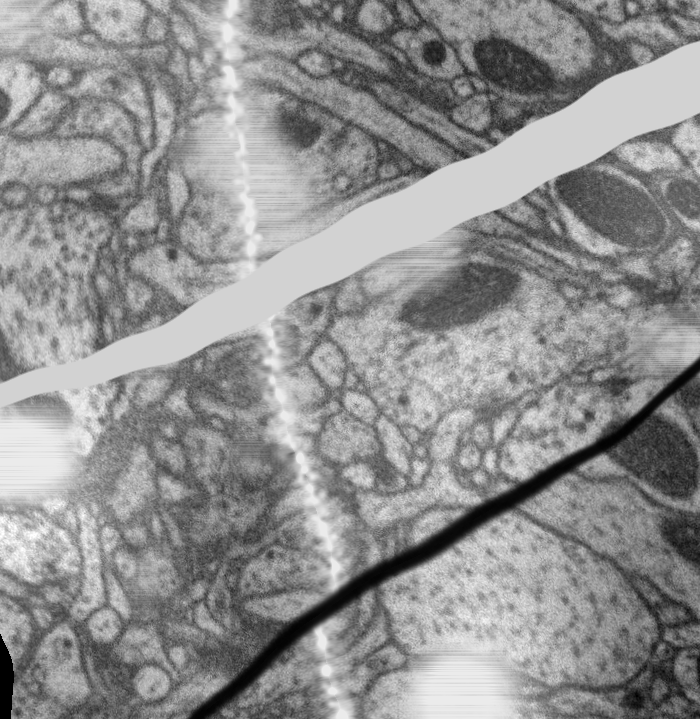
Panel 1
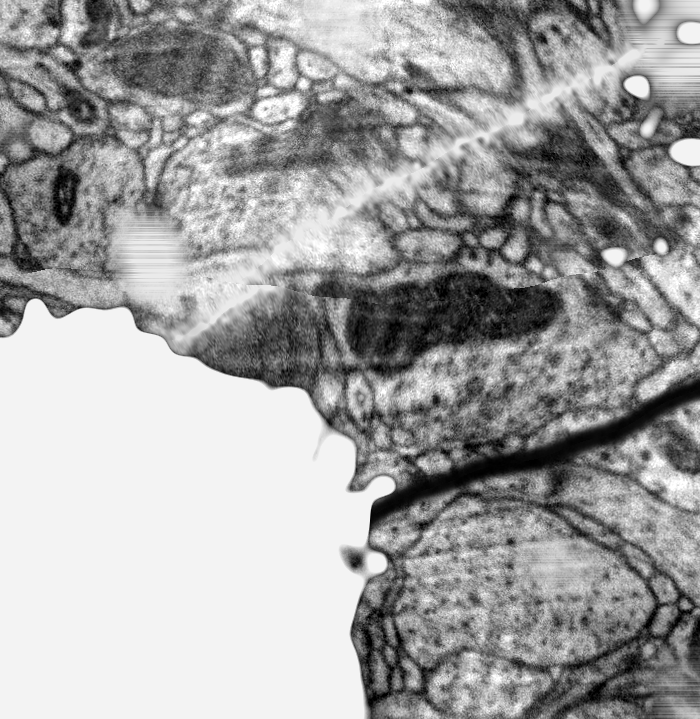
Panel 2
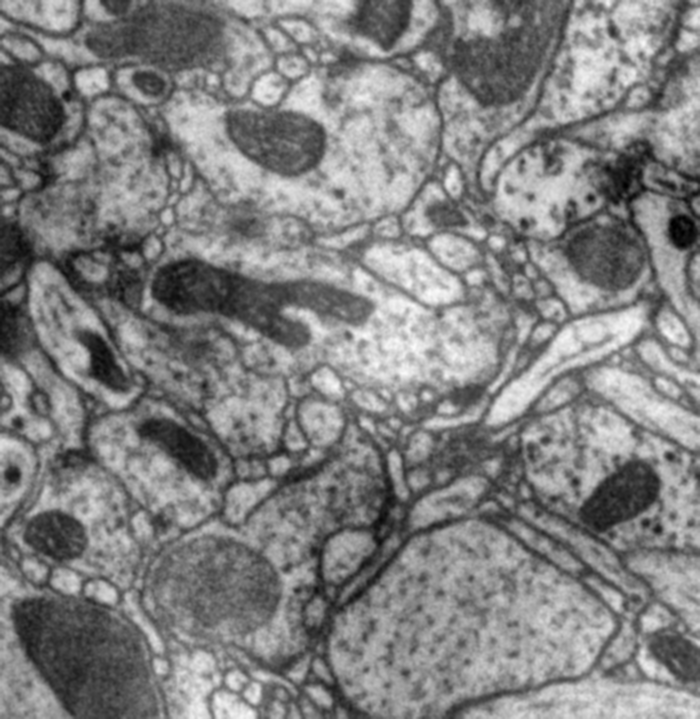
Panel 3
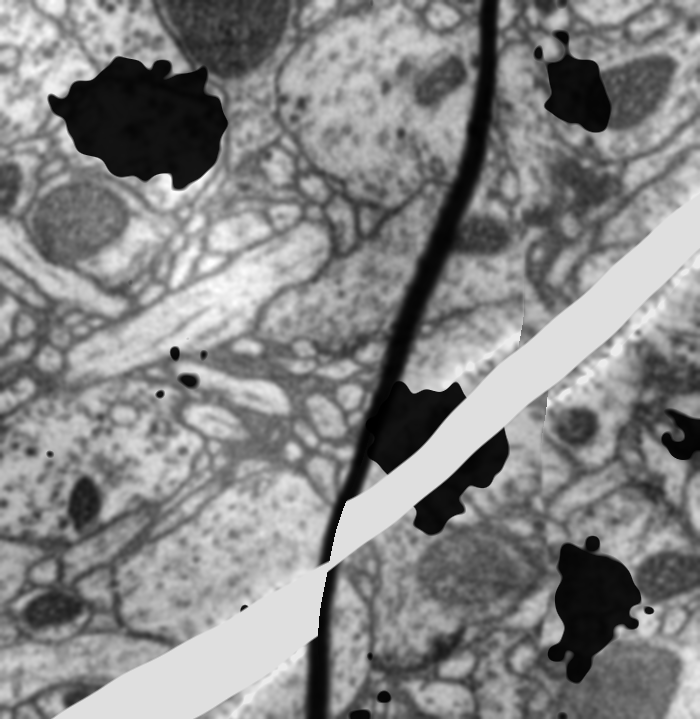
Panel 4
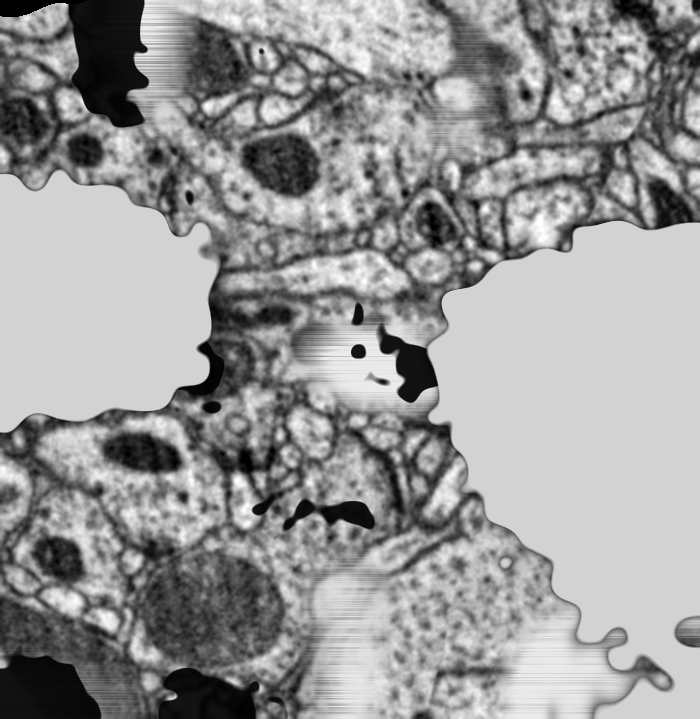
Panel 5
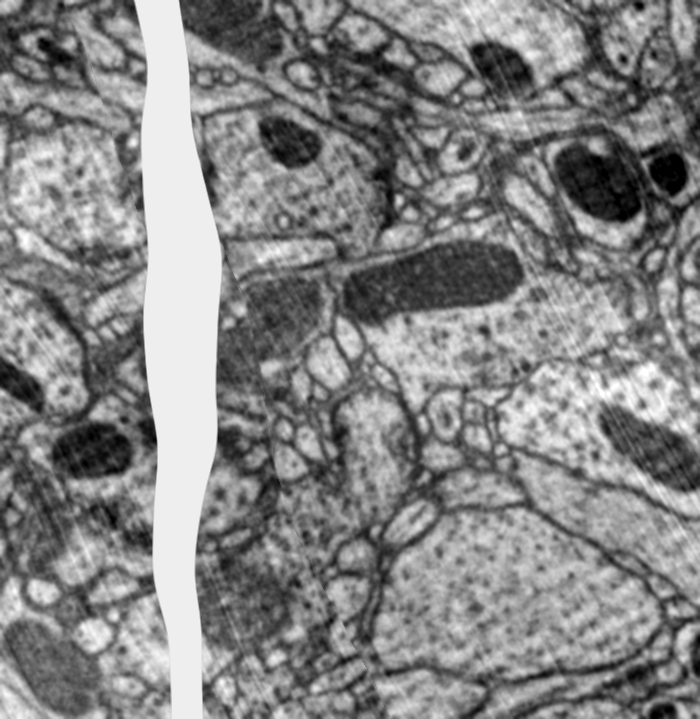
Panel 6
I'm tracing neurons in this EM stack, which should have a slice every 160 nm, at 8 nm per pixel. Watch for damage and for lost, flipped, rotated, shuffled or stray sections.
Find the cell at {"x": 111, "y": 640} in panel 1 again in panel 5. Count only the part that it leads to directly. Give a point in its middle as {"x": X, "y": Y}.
{"x": 65, "y": 600}

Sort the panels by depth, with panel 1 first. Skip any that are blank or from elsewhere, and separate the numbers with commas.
1, 6, 2, 5, 3, 4

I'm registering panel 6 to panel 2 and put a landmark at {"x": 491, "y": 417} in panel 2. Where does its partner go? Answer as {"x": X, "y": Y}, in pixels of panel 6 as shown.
{"x": 477, "y": 369}

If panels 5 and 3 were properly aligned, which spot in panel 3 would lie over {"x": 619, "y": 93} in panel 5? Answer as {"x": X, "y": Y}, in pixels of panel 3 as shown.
{"x": 627, "y": 72}

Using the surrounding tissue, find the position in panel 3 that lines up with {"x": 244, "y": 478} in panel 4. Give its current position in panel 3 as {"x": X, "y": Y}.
{"x": 483, "y": 524}

